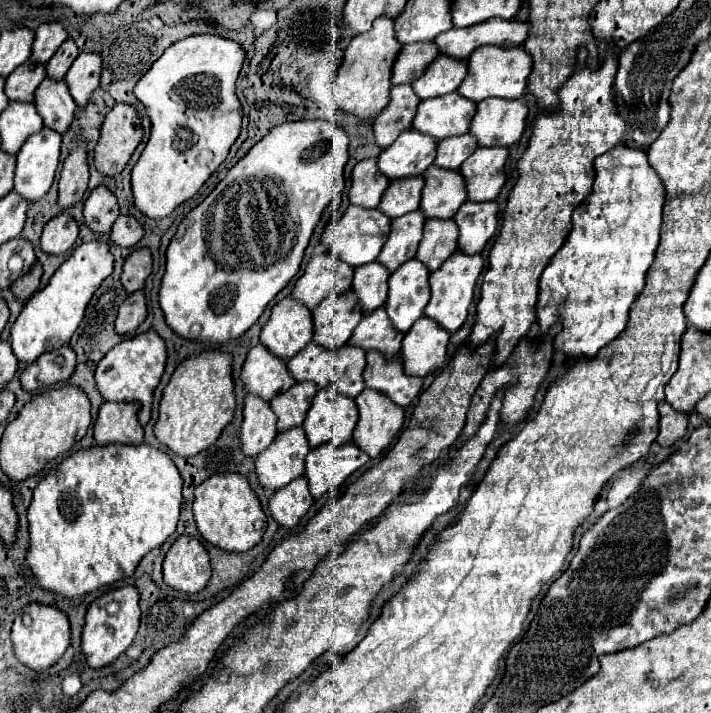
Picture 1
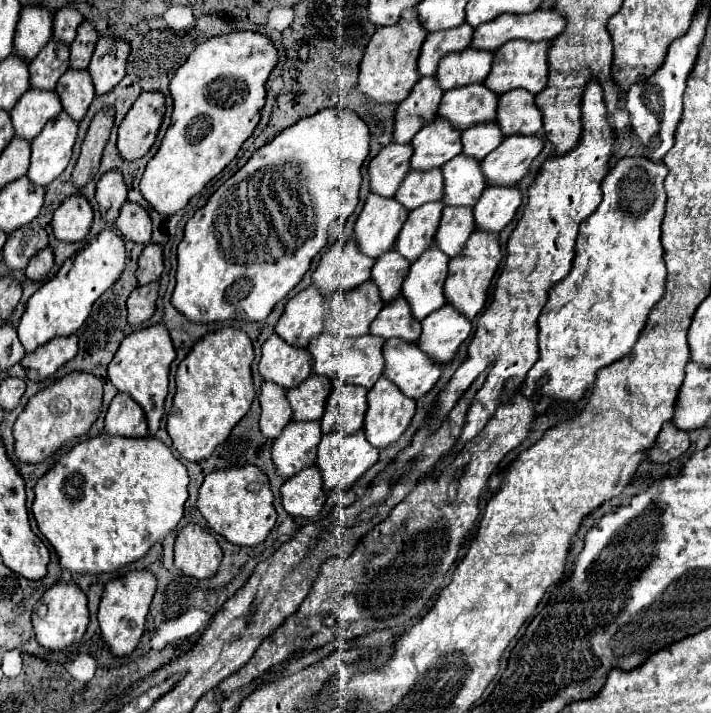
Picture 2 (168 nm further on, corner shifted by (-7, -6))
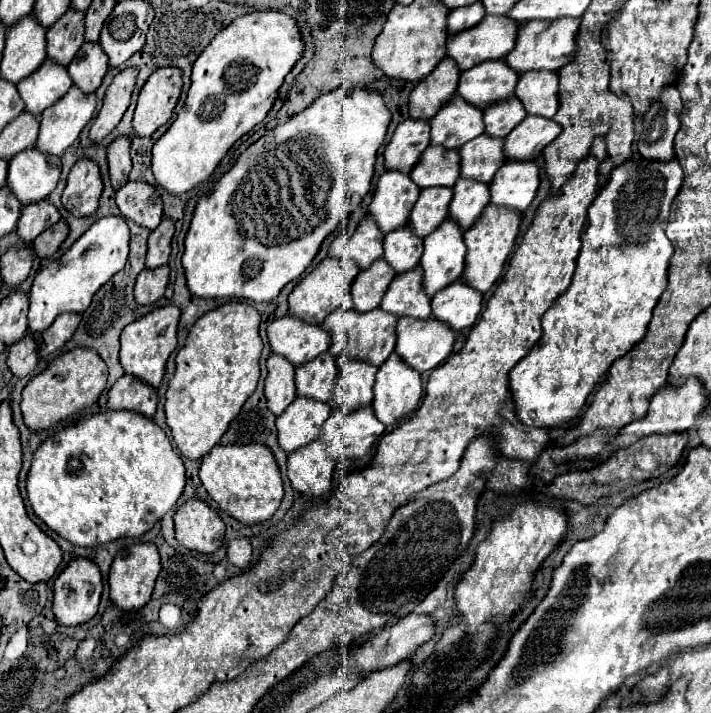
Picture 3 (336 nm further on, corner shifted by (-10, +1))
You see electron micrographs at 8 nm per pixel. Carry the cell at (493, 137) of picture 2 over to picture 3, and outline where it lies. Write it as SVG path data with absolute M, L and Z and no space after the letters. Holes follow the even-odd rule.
M508 96L508 100L500 100L484 108L484 124L486 134L494 138L504 138L516 124L520 124L526 116L522 102L516 96Z

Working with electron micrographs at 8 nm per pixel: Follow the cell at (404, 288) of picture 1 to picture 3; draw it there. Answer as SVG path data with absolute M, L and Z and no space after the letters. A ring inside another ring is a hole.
M446 218L432 234L424 238L424 290L434 296L438 290L446 288L462 276L464 270L464 230L452 220Z

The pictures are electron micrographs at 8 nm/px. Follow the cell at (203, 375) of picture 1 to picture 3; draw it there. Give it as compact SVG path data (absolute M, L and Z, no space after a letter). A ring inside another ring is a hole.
M232 300L200 316L192 326L186 344L178 352L176 370L168 382L164 408L166 408L166 424L172 432L174 444L180 450L180 454L186 456L188 460L202 460L212 450L212 446L220 442L222 434L228 430L230 422L240 412L242 404L256 390L256 384L260 380L258 360L262 352L262 338L258 334L258 326L260 326L258 310L248 302Z

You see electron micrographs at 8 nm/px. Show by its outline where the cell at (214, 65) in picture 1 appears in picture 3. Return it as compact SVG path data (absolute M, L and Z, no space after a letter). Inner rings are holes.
M278 10L236 18L198 56L186 104L152 148L156 184L170 194L184 194L204 182L226 152L270 112L286 74L304 54L296 18Z

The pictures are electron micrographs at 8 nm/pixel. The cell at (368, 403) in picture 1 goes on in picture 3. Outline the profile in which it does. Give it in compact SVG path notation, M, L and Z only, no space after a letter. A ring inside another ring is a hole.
M392 352L392 356L380 366L380 372L376 374L372 402L376 418L386 426L394 426L416 410L420 398L420 372L412 370L412 366L406 362L400 362L400 356Z

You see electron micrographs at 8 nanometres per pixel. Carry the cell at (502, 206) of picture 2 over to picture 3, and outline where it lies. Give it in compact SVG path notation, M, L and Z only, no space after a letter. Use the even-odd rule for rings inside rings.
M506 160L490 182L492 204L524 212L540 186L540 166L534 160Z

